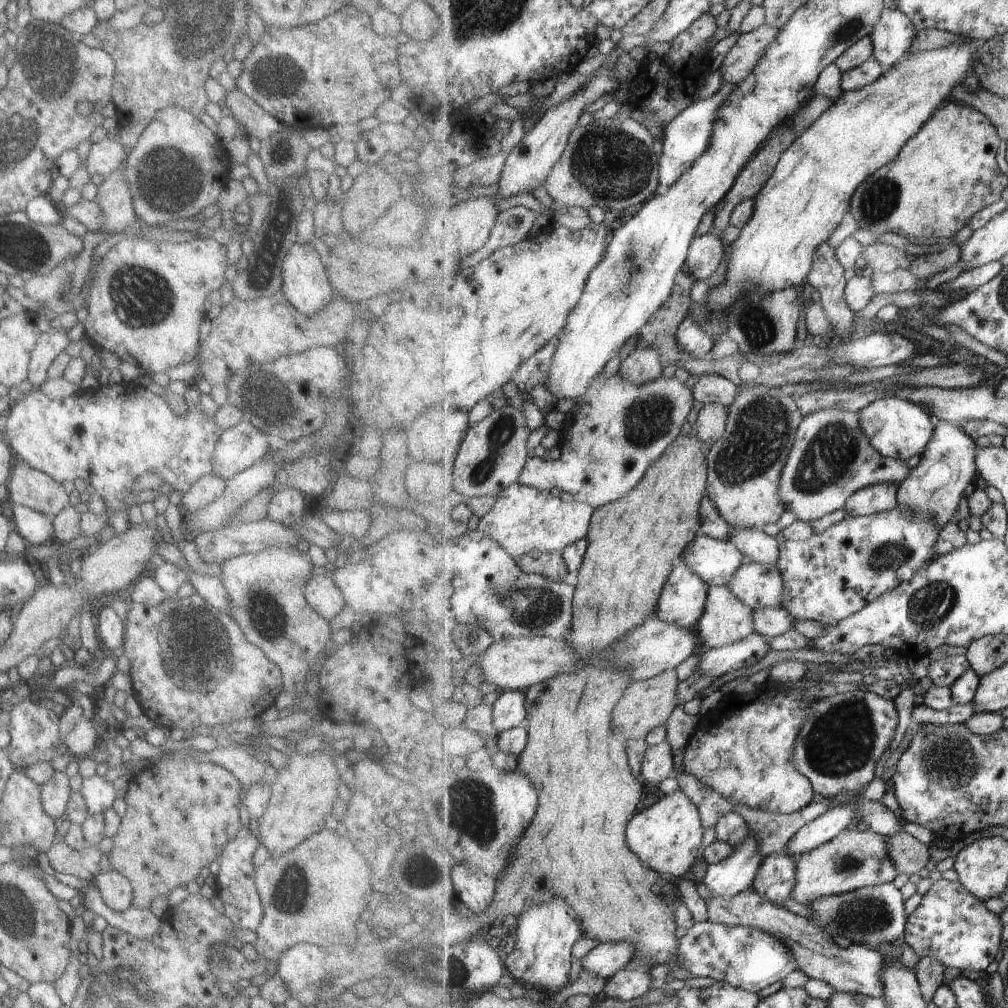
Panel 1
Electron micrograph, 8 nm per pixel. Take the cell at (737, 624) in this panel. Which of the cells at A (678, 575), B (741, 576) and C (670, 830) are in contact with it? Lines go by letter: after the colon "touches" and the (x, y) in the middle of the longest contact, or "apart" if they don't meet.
A: touches (705, 605)
B: touches (739, 598)
C: apart

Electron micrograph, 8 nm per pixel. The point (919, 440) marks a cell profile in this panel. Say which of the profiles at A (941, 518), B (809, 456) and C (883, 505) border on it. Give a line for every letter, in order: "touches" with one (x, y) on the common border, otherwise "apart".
A: touches (928, 442)
B: touches (872, 445)
C: apart

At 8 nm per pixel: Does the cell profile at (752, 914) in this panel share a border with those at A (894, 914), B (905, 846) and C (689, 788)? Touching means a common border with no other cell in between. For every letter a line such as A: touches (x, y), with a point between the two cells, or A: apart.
A: touches (823, 928)
B: apart
C: apart

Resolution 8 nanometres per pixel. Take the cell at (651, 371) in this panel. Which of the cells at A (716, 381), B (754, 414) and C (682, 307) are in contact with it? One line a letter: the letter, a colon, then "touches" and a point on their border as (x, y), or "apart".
A: apart
B: apart
C: touches (652, 348)

